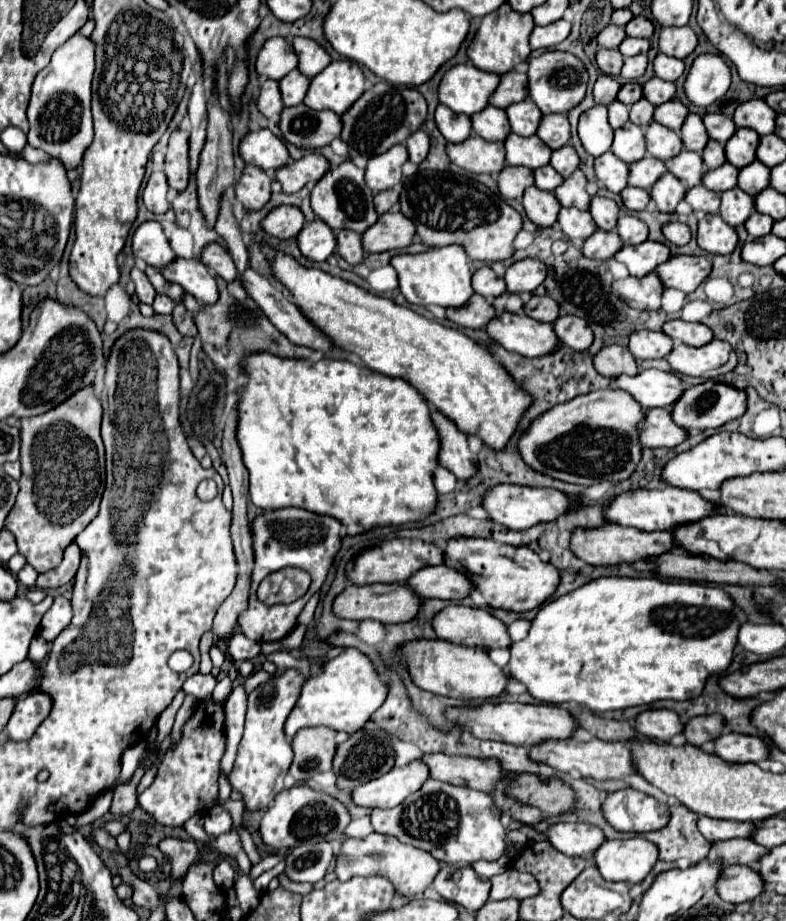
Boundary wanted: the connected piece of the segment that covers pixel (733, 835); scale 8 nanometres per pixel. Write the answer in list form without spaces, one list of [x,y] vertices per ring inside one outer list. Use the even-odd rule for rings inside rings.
[[[700,815],[698,819],[700,833],[710,841],[728,841],[728,839],[750,839],[756,831],[756,823],[738,823],[738,821],[722,821]]]

